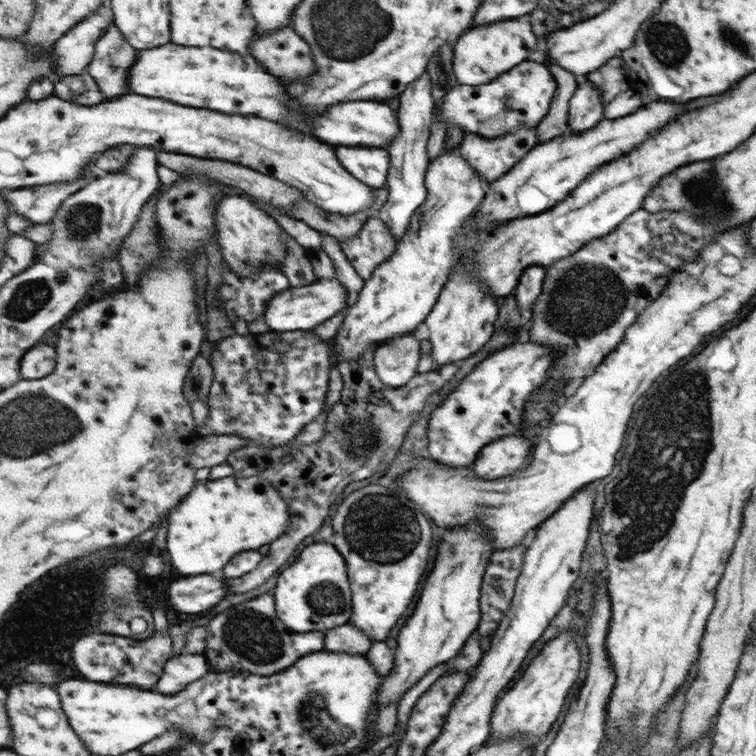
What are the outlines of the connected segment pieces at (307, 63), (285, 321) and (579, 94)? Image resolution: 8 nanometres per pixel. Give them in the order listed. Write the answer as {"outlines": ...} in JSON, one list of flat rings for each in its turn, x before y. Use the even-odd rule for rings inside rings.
{"outlines":[[[290,26,258,38,254,44,254,56,258,56,258,60,266,64,264,68,270,68,270,72,274,72,274,76,280,77,285,84,316,74,312,47]],[[337,278,320,279,309,285,288,287,279,292,270,300,262,320,272,331,310,331,328,321,328,318,338,315,338,312,344,311,347,300,348,291]],[[587,78,579,79,569,100,568,131,592,130,605,118,601,92]]]}

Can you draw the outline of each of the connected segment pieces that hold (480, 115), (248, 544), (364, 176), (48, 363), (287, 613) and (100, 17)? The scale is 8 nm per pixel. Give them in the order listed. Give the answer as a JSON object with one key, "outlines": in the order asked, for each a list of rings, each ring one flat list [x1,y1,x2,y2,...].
{"outlines":[[[525,61,488,84,456,85,444,95,435,110,446,128,457,126,465,134,496,138,512,134,521,127,534,129,549,114,553,96,557,92,557,79,554,78,548,66]],[[234,474,208,482,199,482,195,489,174,509,169,518,167,552,171,564,182,576,221,574,242,551,258,551,276,540,288,528,288,506,274,486,264,478,238,478]],[[335,145,338,159,358,180,373,188,384,189,389,186,388,176,392,158,388,149,382,147]],[[48,344,32,348,22,360,23,379,39,380,52,375,59,363,58,356,57,348]],[[328,541,306,546,297,561,277,576,277,585,272,591,276,598,277,615,294,632,329,631,352,618,354,595,348,564,336,545]],[[107,5,98,14,89,16,84,23,77,24,72,31,68,31,55,47,58,74,82,74,94,60,98,41,114,23,115,11,111,5]]]}

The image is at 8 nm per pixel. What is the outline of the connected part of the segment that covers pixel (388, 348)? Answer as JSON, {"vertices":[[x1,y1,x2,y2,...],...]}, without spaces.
{"vertices":[[414,333,401,335,377,346,372,363,378,379,386,387,401,388,417,375,420,341]]}

